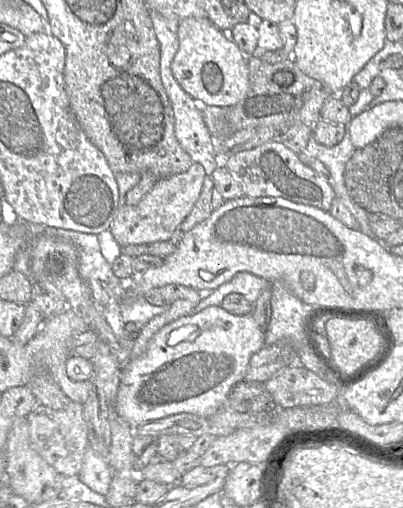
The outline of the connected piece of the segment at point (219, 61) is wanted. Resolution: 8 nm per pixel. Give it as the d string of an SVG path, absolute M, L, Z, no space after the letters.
M208 18L181 19L177 30L178 51L171 69L181 87L201 106L233 106L249 88L247 57L227 32L218 29Z

